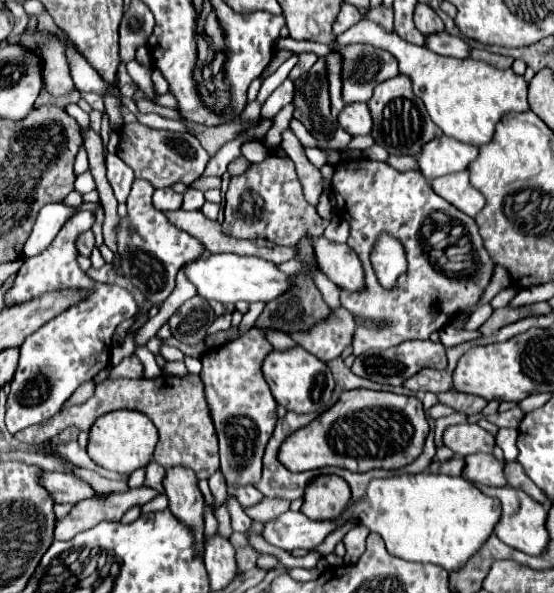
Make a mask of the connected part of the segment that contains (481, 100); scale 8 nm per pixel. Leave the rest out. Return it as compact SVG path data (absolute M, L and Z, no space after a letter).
M361 19L357 25L347 29L345 33L337 35L333 45L325 45L319 41L293 41L293 37L277 37L275 49L287 49L293 53L305 53L311 51L319 57L325 57L331 53L337 45L353 45L353 43L369 43L379 49L389 51L399 61L399 71L409 75L413 81L413 91L417 97L423 99L429 117L435 125L447 135L463 143L471 143L475 147L481 147L493 139L495 123L501 119L501 115L509 111L529 111L527 101L527 83L523 75L517 75L513 69L495 69L485 61L475 59L455 59L455 57L443 57L437 55L425 47L411 45L397 37L393 31L387 33L383 27L369 19Z

